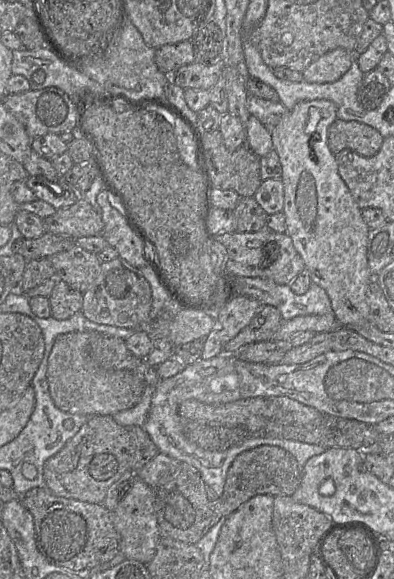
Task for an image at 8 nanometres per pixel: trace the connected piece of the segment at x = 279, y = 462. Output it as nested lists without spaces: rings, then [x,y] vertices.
[[[270,445],[255,447],[234,459],[227,472],[223,494],[210,501],[198,470],[180,463],[171,480],[151,487],[159,533],[161,537],[196,544],[221,518],[226,518],[254,496],[292,496],[301,483],[302,473],[303,467],[288,451]]]

